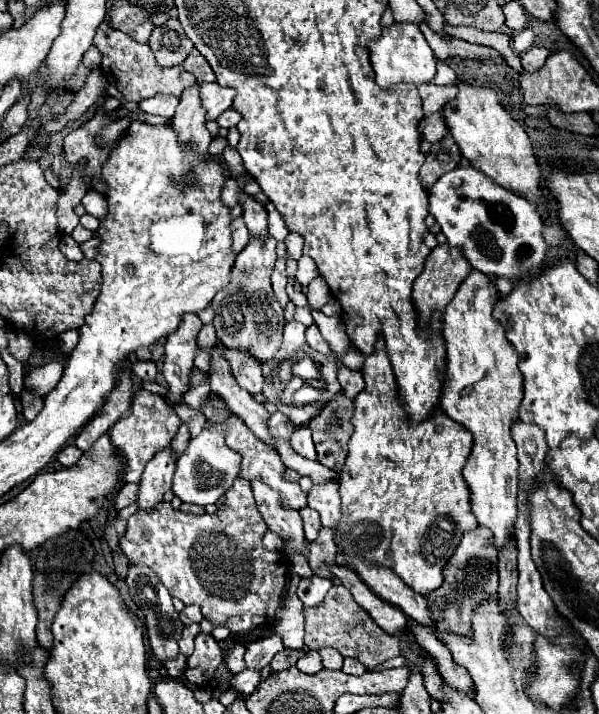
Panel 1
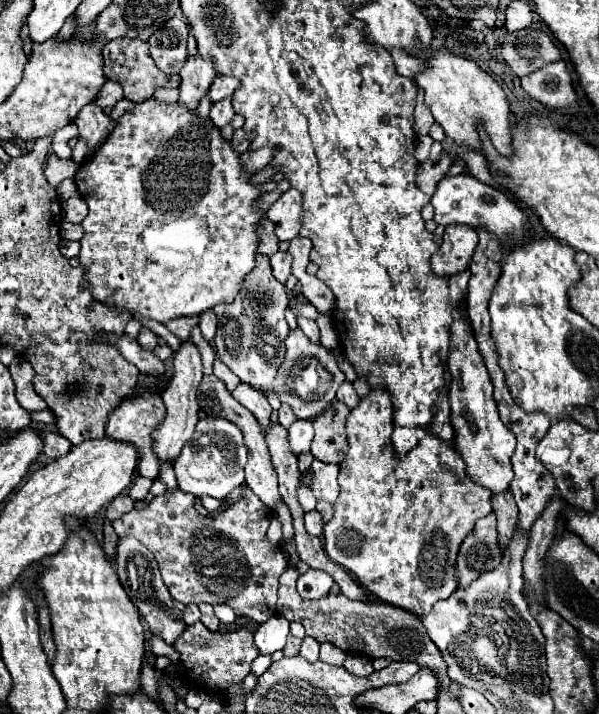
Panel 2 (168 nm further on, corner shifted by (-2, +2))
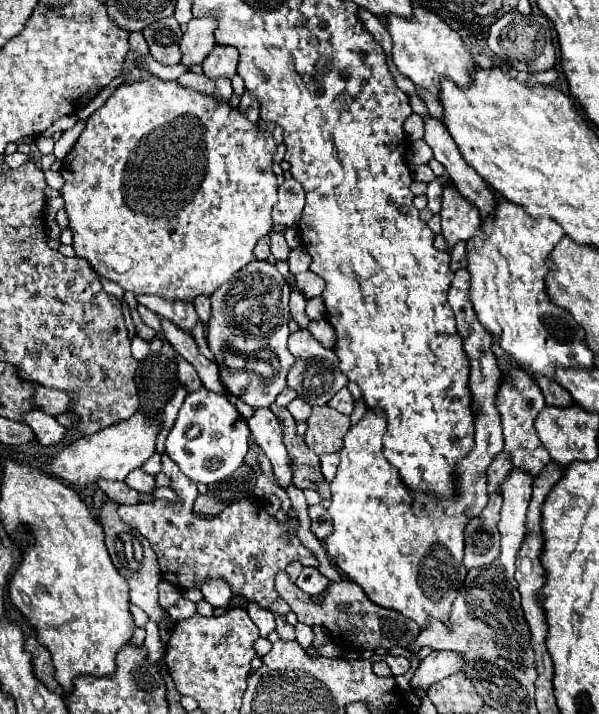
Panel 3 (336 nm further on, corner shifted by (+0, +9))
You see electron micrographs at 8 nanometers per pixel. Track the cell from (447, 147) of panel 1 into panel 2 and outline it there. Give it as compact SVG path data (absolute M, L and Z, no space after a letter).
M442 153L442 157L440 157L438 163L432 163L430 159L424 161L418 167L418 173L416 173L416 185L418 185L418 189L422 189L426 195L432 195L434 187L438 185L438 181L442 177L446 177L450 165L452 165L452 159L448 155L444 155L444 153Z

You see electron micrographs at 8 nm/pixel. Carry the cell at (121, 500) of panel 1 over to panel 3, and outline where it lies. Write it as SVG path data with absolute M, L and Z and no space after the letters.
M136 468L134 472L130 472L130 474L128 474L126 484L128 484L130 488L138 490L138 492L148 492L148 494L156 488L156 486L154 486L154 476L150 476L150 474L142 472L140 468Z

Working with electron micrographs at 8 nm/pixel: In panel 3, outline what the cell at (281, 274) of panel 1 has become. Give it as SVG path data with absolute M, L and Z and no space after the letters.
M270 232L270 238L272 238L272 256L274 256L274 260L288 260L290 248L284 240L284 234Z

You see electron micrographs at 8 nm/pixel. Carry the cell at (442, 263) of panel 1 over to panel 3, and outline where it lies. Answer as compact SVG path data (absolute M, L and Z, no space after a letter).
M446 190L442 196L442 236L452 250L458 242L468 242L480 230L480 214L456 190Z

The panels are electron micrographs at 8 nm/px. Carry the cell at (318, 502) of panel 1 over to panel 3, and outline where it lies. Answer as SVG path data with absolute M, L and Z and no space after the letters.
M328 454L328 456L320 456L320 462L322 462L322 474L326 478L326 482L330 482L336 474L336 468L340 464L340 456L338 454Z

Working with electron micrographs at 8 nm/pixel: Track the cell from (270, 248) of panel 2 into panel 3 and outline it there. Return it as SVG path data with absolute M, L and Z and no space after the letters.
M268 234L262 236L262 238L258 240L258 244L256 244L256 248L254 248L254 256L256 256L258 260L272 260L272 254L270 254L270 238L268 238Z

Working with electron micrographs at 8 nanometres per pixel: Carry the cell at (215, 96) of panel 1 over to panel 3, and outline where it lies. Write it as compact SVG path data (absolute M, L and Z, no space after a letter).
M214 46L214 50L206 56L204 64L204 74L212 80L218 78L234 78L238 70L238 52L236 48L224 48L224 46Z

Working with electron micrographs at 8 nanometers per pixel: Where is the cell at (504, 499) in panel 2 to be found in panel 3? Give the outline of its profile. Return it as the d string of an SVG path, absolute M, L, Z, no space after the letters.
M500 452L496 456L496 460L488 468L488 484L490 484L490 488L500 494L500 486L510 476L510 472L512 472L510 460L508 460L508 456L504 456L504 452Z

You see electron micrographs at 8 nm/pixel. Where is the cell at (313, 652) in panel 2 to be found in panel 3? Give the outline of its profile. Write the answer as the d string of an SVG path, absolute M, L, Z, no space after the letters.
M296 624L296 642L302 646L302 648L310 648L312 646L312 628L310 626L304 626L304 624Z

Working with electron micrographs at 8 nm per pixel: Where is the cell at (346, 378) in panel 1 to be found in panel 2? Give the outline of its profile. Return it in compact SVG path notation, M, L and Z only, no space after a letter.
M344 381L344 383L340 385L340 389L338 389L338 393L336 393L336 399L338 399L340 403L348 405L350 409L354 409L354 407L360 403L360 399L358 399L352 383L348 383L348 381Z

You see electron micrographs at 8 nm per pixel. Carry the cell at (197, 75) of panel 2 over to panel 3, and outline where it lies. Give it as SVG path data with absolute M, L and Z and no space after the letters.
M192 18L186 24L184 36L180 40L180 52L182 52L180 64L184 64L184 66L202 64L204 58L214 48L214 30L216 30L216 20Z

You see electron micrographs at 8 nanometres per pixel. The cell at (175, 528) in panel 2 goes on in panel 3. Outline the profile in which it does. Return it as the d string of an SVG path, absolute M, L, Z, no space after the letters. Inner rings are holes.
M162 454L162 472L170 478L170 488L178 494L178 502L154 500L148 504L118 506L118 516L130 528L148 538L158 556L162 578L180 590L202 588L206 580L224 580L234 596L244 596L262 608L270 608L278 598L274 590L274 576L290 562L300 560L304 566L312 564L310 552L296 540L294 522L278 524L260 500L244 498L226 506L218 516L198 516L192 510L196 500L196 484L180 472L180 468ZM292 530L292 544L284 544L280 536Z

